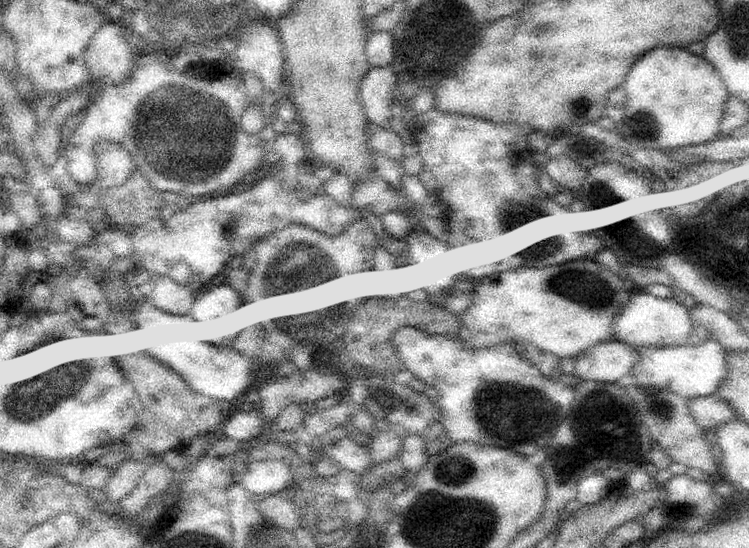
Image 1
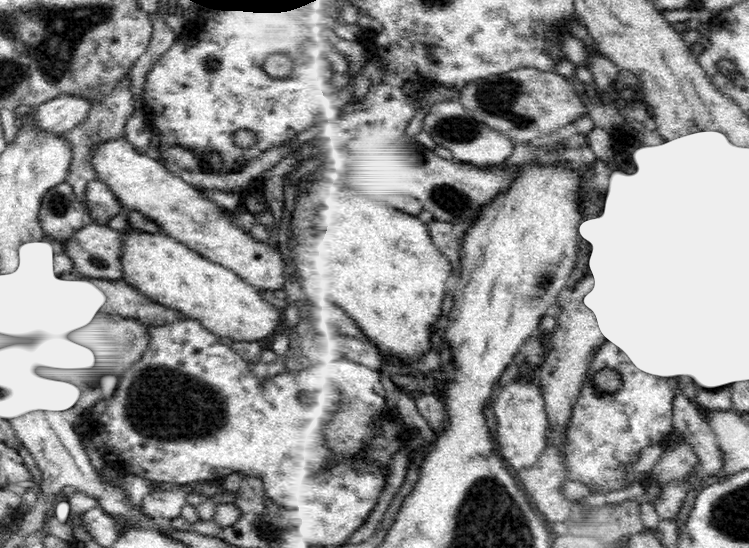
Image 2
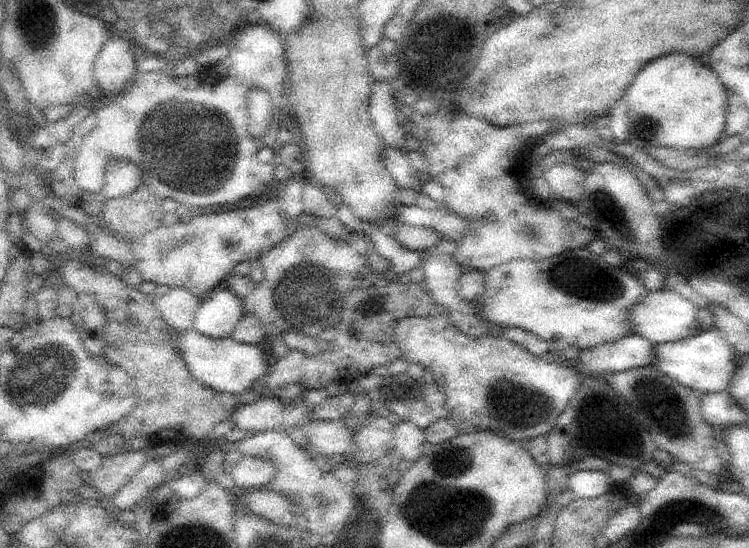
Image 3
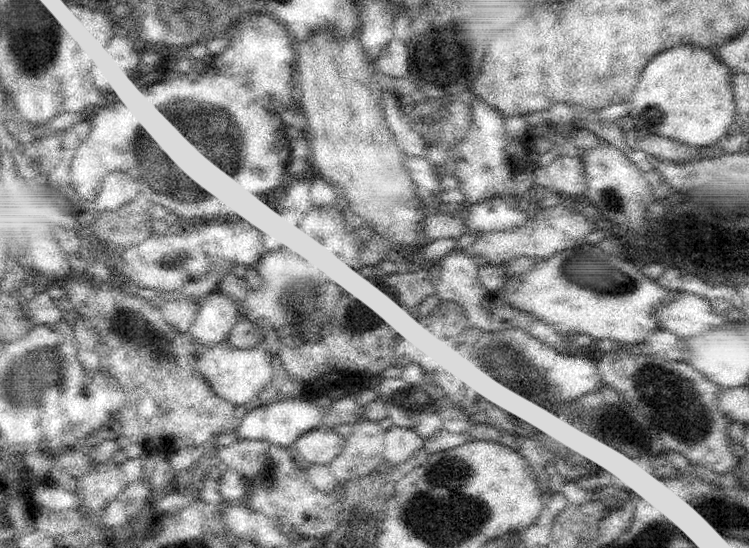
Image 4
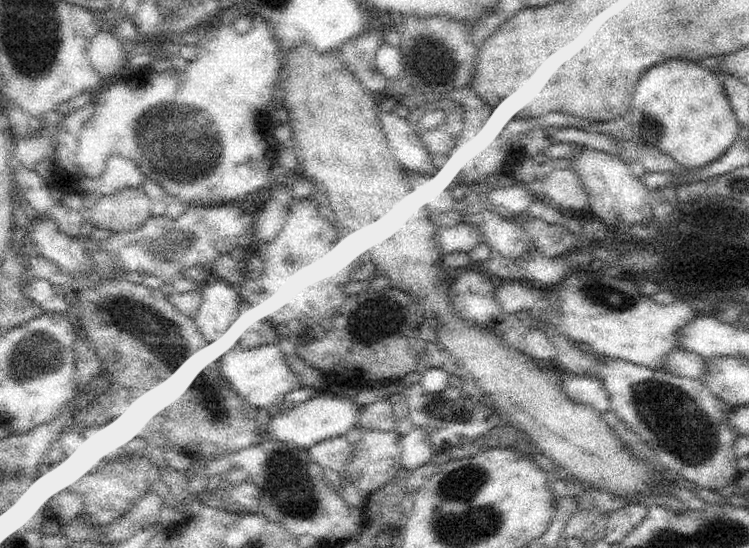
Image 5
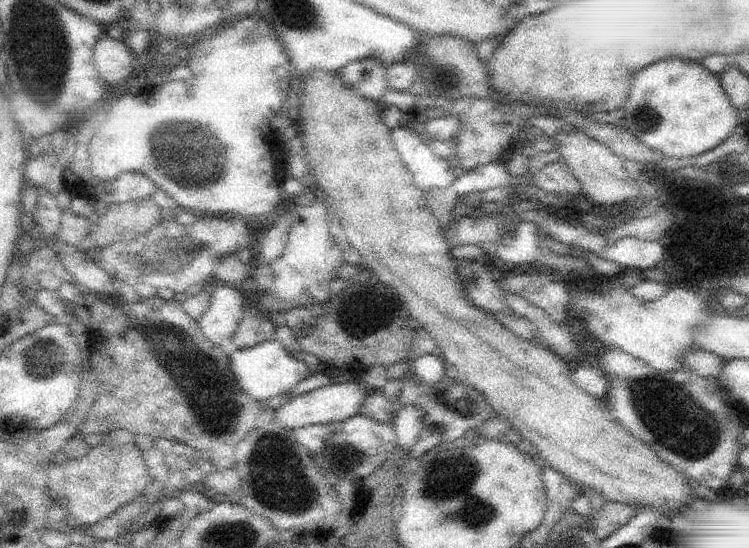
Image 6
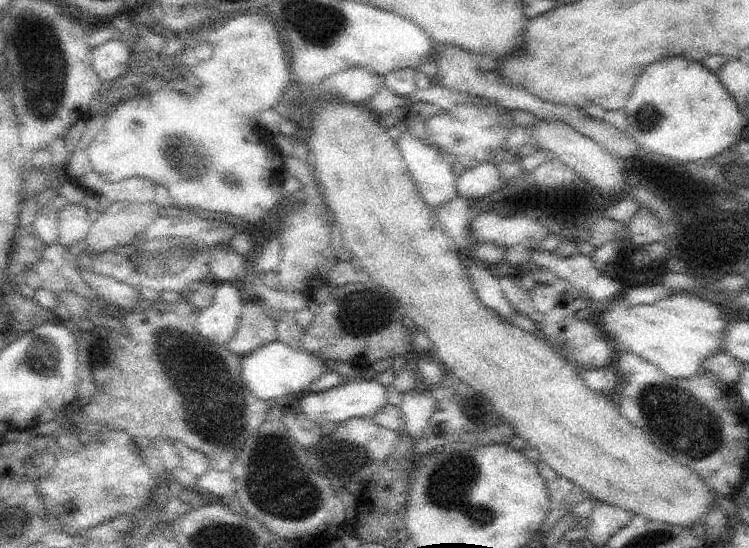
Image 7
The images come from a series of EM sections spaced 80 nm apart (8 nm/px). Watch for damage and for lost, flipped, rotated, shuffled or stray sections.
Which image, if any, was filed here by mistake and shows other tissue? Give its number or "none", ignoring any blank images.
2

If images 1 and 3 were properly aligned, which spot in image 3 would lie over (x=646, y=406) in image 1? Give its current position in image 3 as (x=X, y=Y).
(x=644, y=399)

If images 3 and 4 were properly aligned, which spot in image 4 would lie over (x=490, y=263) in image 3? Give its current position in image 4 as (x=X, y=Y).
(x=497, y=255)

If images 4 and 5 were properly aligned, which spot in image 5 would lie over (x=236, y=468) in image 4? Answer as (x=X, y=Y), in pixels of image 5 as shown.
(x=258, y=473)

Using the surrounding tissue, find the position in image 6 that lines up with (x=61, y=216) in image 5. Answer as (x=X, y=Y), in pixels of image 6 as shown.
(x=68, y=224)

